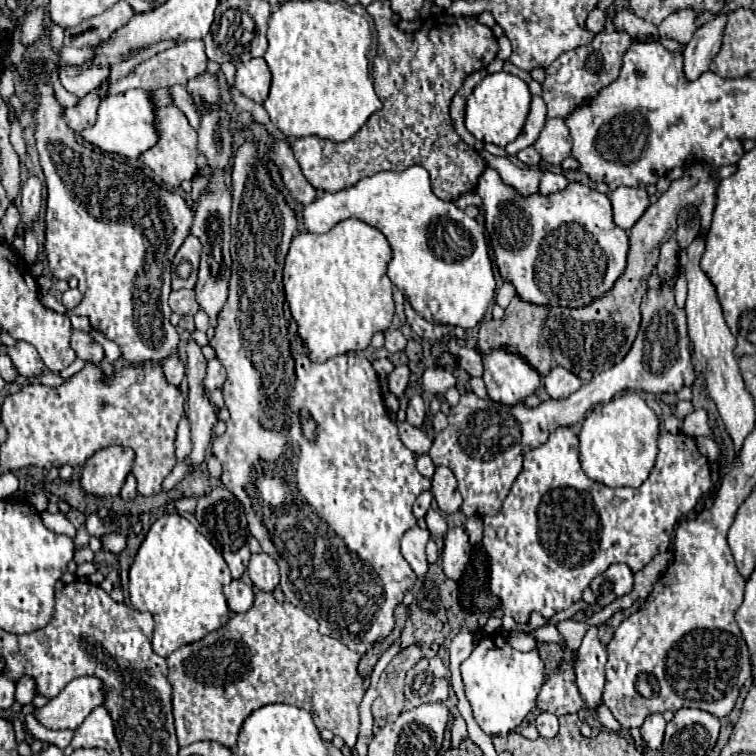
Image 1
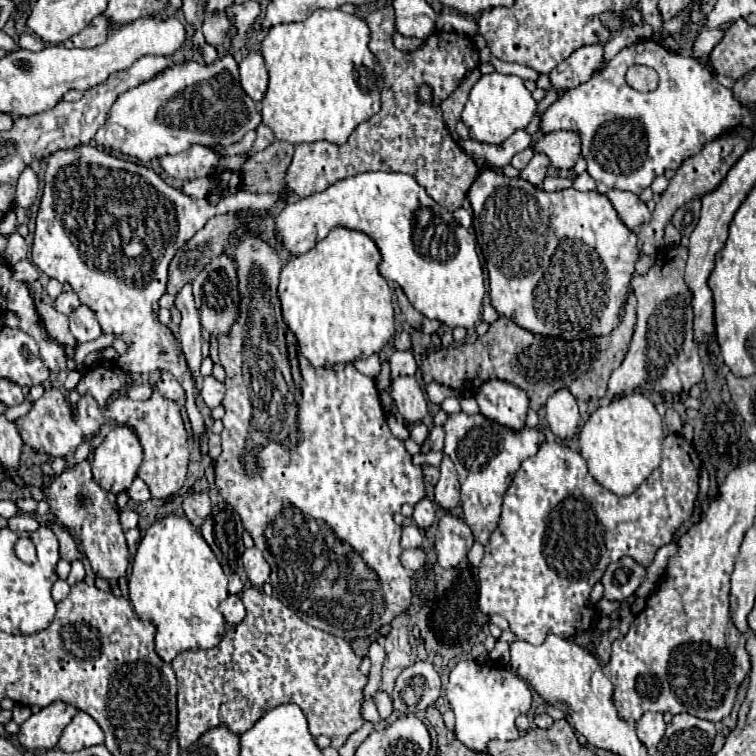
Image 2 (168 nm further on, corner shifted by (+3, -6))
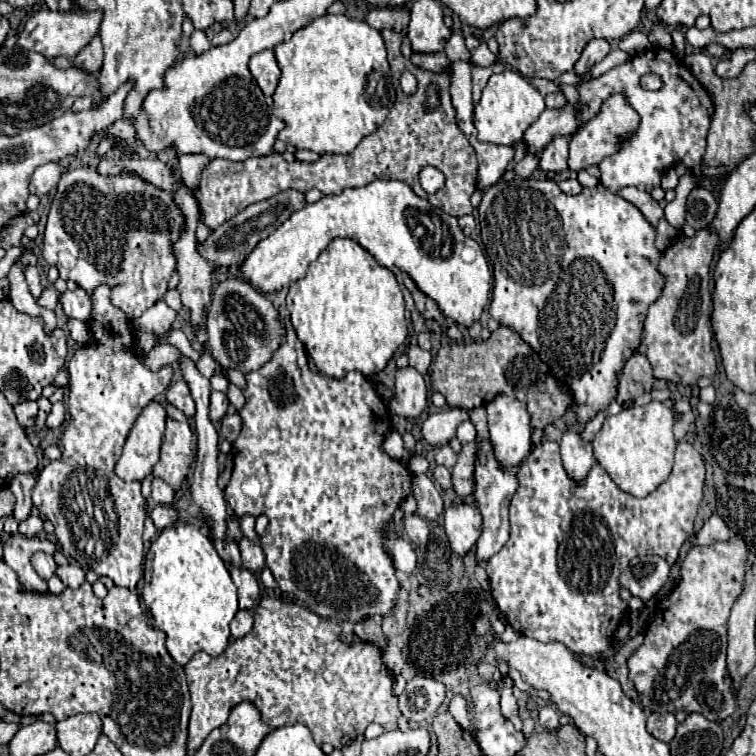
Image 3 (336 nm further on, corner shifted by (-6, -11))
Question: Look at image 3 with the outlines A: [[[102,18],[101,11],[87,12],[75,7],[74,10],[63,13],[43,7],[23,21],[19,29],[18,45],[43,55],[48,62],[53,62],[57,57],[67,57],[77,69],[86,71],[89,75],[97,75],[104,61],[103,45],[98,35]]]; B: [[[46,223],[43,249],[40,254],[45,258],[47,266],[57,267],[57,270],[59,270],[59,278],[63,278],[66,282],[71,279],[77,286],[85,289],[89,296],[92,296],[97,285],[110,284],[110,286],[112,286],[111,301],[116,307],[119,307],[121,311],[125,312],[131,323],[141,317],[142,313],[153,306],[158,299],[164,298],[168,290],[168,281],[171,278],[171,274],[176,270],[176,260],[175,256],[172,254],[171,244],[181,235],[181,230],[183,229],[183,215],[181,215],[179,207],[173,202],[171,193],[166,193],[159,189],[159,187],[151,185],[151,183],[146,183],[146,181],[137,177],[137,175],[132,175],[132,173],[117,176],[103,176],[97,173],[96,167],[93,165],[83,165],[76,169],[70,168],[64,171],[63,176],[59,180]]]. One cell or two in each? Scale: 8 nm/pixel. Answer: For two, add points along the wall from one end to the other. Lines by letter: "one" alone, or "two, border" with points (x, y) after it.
A: two, border (97, 35), (84, 47), (72, 60)
B: one

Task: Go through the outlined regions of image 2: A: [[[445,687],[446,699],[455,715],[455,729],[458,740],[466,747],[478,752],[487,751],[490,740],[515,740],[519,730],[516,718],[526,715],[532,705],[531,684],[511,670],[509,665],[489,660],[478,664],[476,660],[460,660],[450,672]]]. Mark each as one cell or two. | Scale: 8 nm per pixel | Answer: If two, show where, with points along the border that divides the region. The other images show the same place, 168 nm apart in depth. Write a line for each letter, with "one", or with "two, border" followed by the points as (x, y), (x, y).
A: one

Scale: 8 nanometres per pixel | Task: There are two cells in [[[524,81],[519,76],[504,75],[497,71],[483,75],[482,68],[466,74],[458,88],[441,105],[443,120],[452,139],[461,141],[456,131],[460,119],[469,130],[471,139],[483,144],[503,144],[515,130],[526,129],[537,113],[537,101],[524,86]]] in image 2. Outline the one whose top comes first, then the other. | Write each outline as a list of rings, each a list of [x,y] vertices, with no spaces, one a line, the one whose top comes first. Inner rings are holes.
[[[482,68],[472,70],[469,74],[466,74],[462,83],[450,94],[449,98],[442,101],[441,110],[443,112],[443,120],[454,141],[461,141],[461,137],[456,131],[456,124],[458,124],[458,121],[461,119],[461,114],[468,100],[470,89],[473,88],[474,84],[476,84],[482,76]]]
[[[497,71],[480,77],[470,89],[461,114],[471,139],[483,144],[499,145],[508,140],[515,130],[526,129],[537,113],[537,101],[524,86],[524,81],[519,76],[504,75]]]

